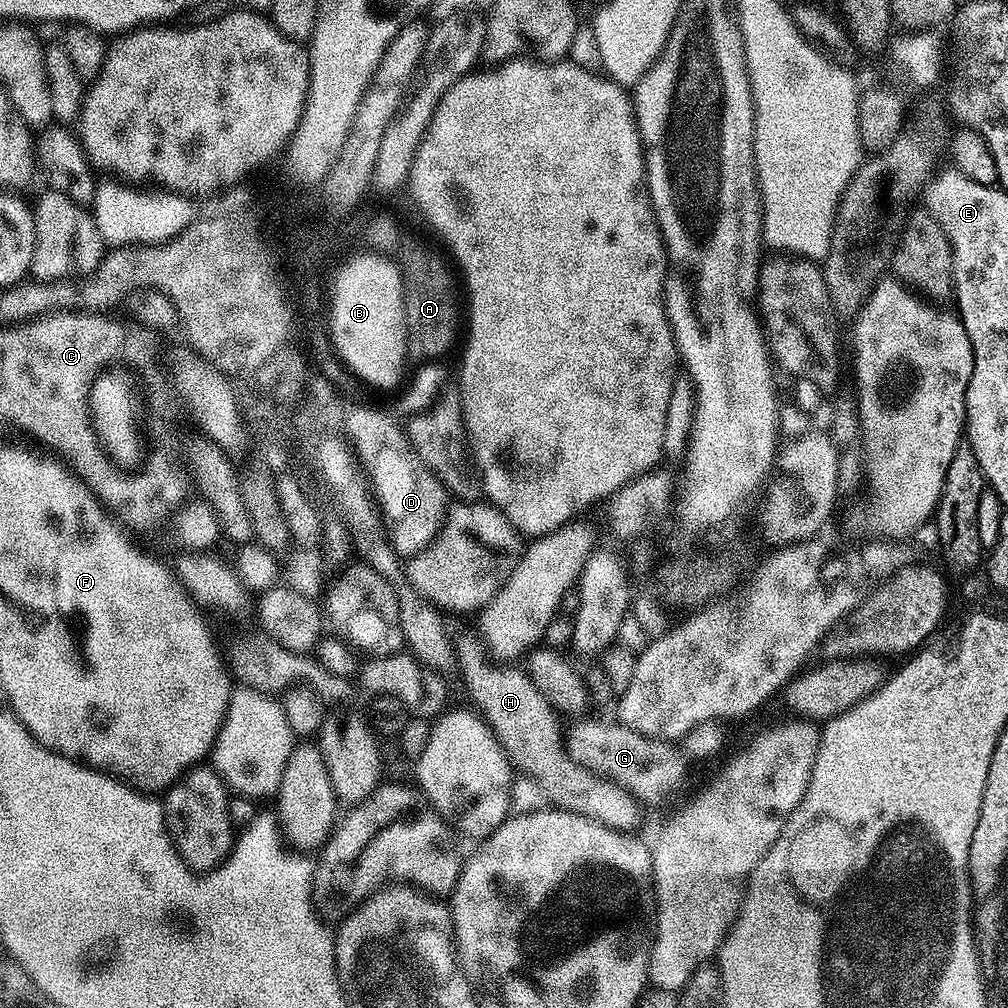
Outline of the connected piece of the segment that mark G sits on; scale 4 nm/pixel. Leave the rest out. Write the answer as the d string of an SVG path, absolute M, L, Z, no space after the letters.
M584 718L573 719L576 721L566 728L567 756L597 778L616 784L641 805L666 799L683 782L685 765L679 751L669 741L650 740L619 722L580 719Z

